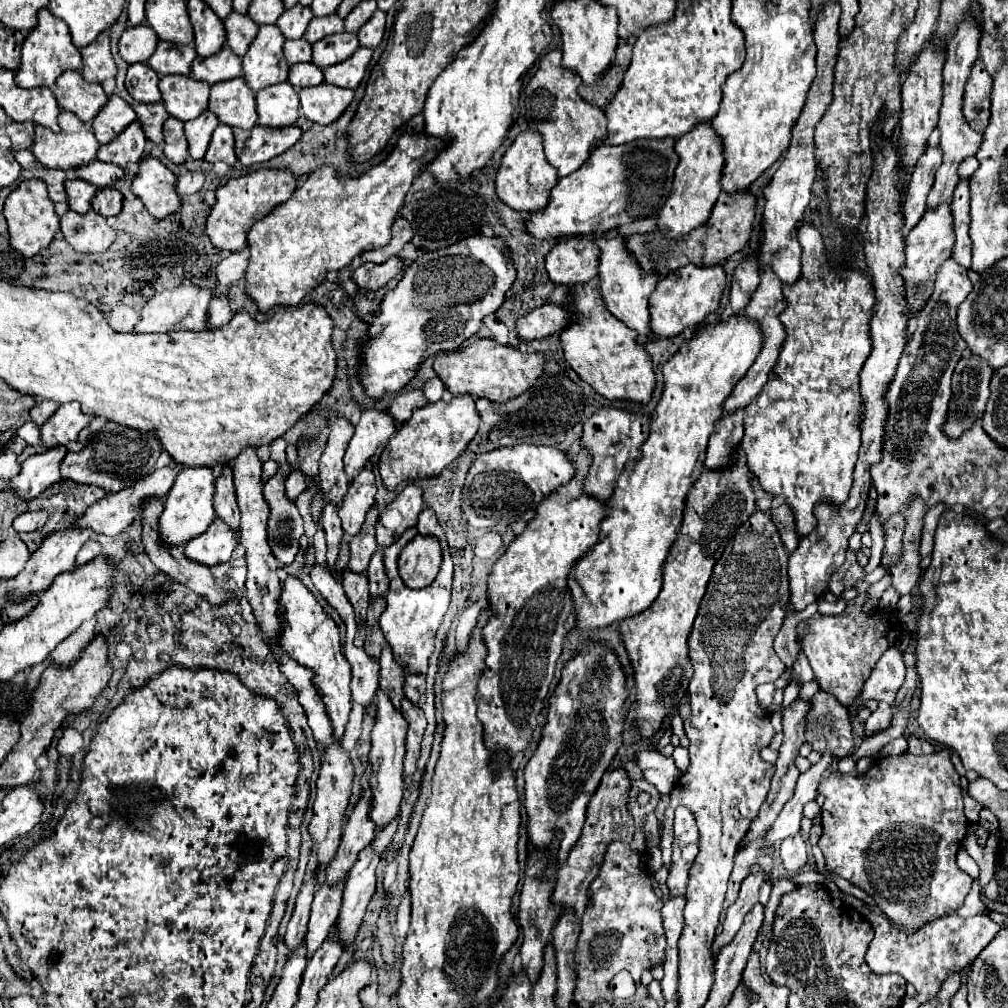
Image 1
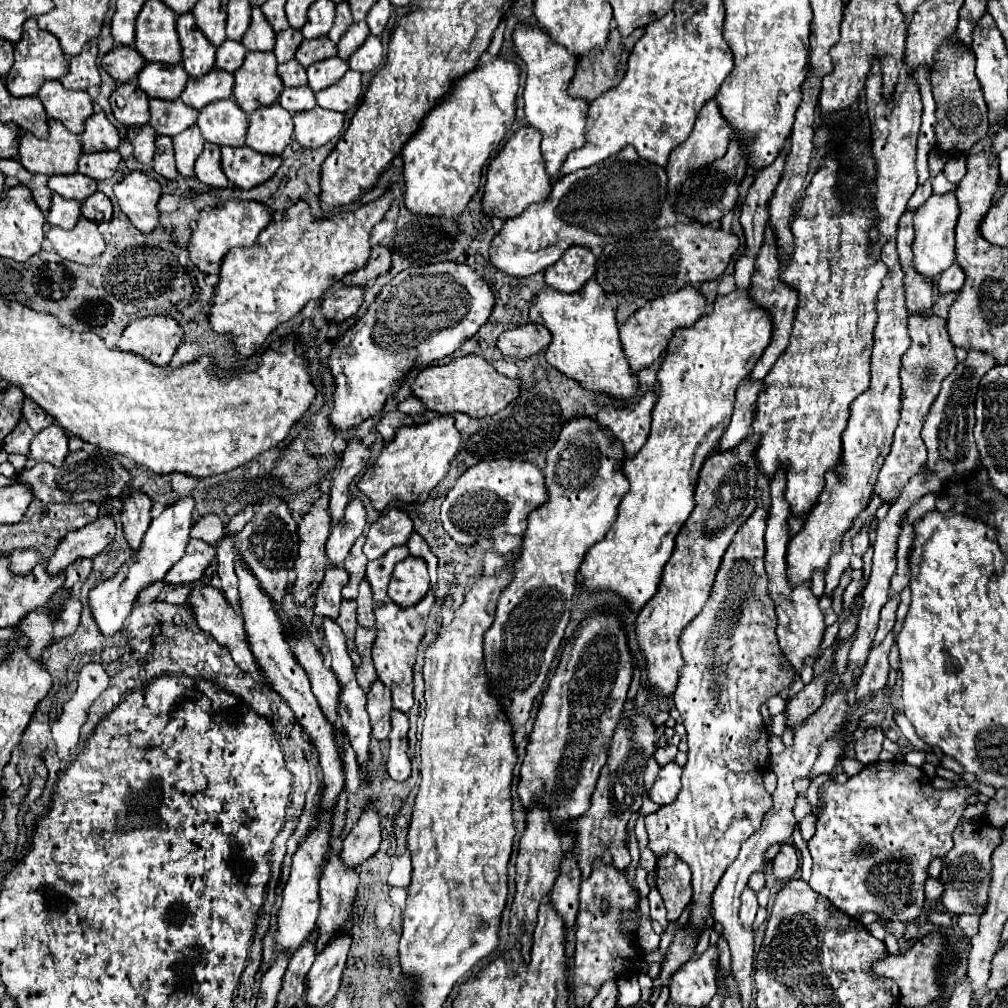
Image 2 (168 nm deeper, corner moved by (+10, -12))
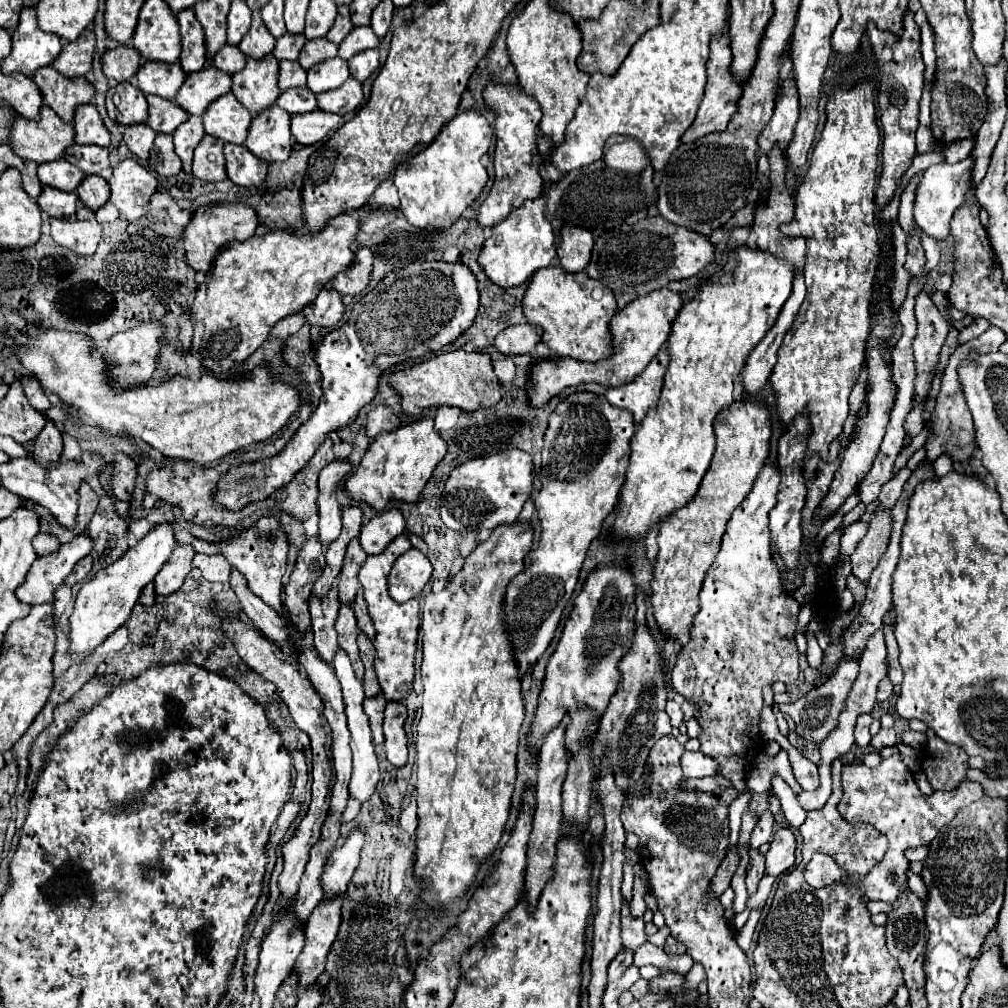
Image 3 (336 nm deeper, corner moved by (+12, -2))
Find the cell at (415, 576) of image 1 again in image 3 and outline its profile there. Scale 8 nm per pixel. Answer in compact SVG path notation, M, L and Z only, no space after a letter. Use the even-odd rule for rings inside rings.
M410 549L394 561L394 567L388 575L388 589L390 597L398 603L406 603L422 593L424 585L432 575L432 563L428 557L418 551Z

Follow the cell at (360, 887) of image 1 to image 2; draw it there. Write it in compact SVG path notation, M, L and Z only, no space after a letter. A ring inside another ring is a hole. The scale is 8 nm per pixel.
M340 933L330 941L330 945L316 955L312 969L306 975L306 1005L324 1007L328 1005L342 983L342 971L346 965L350 949L350 935Z

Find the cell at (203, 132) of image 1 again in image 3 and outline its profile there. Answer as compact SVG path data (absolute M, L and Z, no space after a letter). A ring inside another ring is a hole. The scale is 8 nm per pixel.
M190 115L188 121L184 121L176 131L174 131L174 147L176 147L176 155L182 159L182 169L186 173L192 171L192 151L196 149L196 145L200 143L200 139L204 137L204 127L202 127L202 119Z

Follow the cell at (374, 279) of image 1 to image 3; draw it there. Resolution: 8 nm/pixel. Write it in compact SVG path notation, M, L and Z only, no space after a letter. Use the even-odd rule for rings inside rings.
M322 289L320 295L310 305L306 305L304 315L310 325L334 327L344 315L342 295L336 289Z

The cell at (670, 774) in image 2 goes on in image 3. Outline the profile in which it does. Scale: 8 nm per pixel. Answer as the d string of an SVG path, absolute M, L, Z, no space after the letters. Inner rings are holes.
M686 751L680 759L680 767L682 767L682 773L686 775L686 779L692 779L692 777L714 775L718 765L714 765L714 761L710 761L710 757L702 755L700 751L696 751L696 753Z

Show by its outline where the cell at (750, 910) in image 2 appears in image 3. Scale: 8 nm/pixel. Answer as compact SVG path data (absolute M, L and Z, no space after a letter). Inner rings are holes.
M752 849L752 851L750 851L750 865L748 865L748 871L746 871L748 895L756 893L762 875L764 875L764 855L760 855L756 849Z

